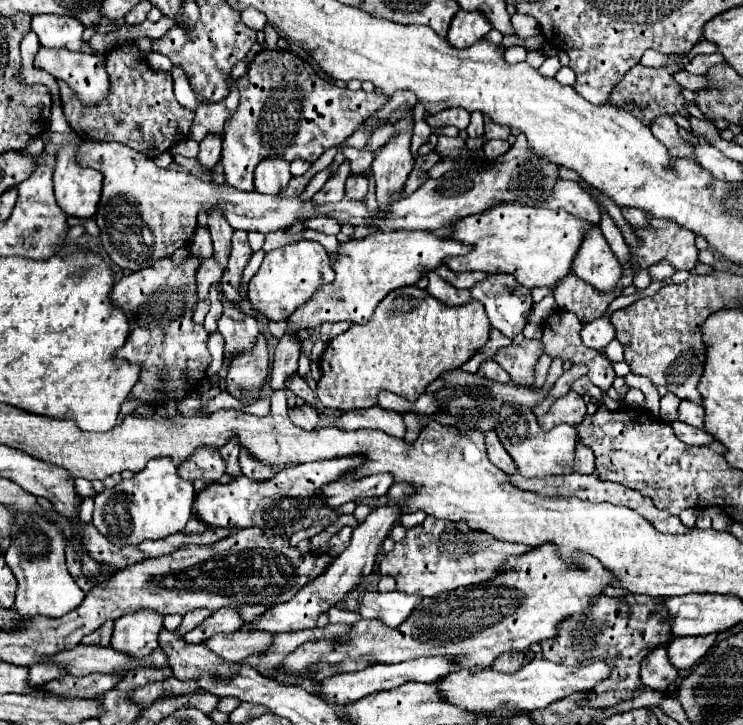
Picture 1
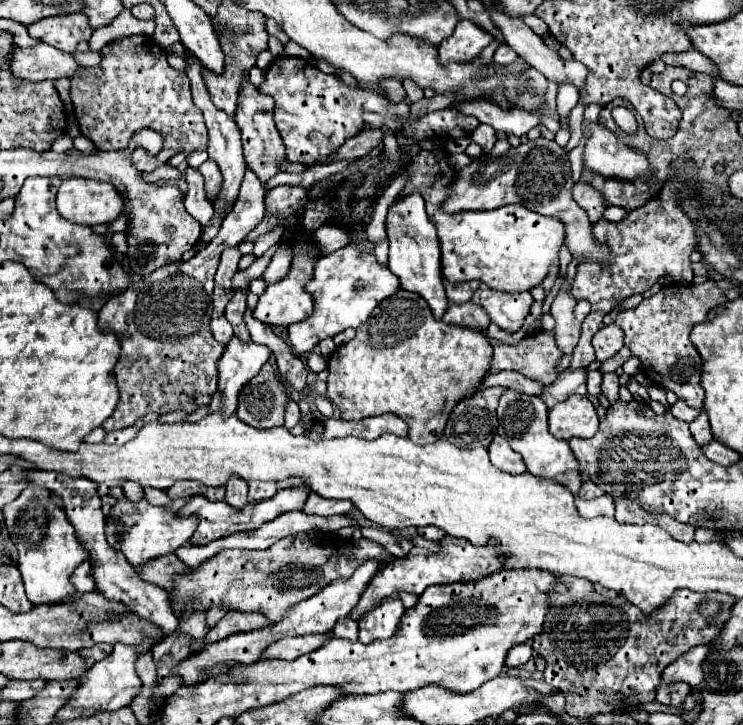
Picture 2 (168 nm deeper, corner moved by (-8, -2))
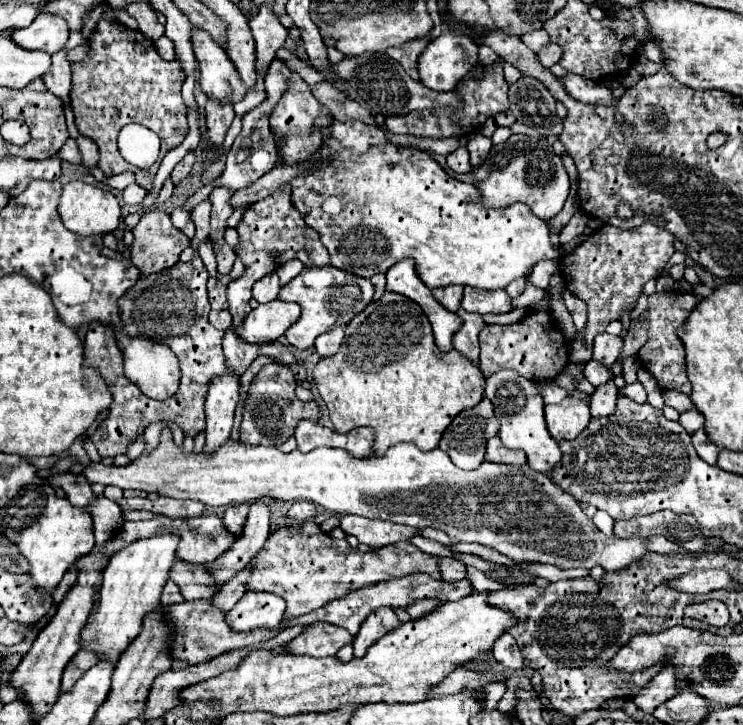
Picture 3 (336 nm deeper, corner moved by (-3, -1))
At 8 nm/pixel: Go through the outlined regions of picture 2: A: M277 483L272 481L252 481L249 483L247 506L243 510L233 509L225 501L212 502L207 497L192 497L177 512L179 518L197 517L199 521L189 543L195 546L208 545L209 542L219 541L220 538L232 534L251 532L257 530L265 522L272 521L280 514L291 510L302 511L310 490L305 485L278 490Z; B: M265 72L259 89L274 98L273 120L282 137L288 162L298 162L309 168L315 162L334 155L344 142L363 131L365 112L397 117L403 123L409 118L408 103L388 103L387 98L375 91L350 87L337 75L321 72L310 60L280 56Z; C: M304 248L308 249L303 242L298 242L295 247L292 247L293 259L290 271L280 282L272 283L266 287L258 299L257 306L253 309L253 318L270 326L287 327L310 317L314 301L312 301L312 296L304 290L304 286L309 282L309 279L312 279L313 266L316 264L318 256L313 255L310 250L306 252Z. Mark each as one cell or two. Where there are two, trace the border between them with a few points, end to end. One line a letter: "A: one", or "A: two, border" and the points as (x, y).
A: two, border (278, 490), (267, 500), (247, 505)
B: one
C: one

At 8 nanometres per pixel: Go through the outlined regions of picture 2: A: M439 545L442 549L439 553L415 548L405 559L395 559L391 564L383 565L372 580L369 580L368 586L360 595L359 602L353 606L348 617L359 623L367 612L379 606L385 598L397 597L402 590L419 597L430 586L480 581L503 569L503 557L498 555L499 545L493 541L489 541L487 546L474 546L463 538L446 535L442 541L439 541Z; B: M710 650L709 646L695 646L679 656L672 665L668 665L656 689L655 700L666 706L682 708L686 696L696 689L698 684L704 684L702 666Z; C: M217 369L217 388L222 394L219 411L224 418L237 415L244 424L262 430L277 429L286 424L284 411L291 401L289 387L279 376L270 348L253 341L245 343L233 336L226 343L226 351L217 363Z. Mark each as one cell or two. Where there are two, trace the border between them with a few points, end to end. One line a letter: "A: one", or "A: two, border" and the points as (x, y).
A: one
B: two, border (661, 681), (668, 684), (684, 681), (692, 689)
C: two, border (272, 360), (269, 360), (241, 388), (237, 399), (236, 414)

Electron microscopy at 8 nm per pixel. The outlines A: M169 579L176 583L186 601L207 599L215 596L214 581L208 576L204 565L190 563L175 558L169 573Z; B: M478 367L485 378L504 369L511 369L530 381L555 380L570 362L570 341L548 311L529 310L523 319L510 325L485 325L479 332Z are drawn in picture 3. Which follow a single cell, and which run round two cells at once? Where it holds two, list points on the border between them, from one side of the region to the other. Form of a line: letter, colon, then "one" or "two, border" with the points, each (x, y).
A: one
B: one

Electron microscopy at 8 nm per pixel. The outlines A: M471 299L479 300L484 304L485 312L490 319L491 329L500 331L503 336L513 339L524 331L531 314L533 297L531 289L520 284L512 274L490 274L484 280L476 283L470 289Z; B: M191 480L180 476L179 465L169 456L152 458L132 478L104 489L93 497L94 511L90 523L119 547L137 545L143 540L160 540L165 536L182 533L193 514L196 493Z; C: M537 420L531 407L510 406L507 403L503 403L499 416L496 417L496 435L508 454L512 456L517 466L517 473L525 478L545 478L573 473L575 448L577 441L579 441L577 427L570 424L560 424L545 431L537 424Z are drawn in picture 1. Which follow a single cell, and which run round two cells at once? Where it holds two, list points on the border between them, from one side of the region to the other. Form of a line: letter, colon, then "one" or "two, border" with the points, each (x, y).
A: one
B: one
C: one

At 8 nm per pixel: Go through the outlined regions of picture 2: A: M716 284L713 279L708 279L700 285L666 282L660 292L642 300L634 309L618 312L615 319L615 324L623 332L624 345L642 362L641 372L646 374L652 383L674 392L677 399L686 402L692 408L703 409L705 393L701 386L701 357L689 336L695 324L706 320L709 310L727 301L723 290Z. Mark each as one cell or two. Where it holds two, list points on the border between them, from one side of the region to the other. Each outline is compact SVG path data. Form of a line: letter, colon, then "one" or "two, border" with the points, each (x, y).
A: one

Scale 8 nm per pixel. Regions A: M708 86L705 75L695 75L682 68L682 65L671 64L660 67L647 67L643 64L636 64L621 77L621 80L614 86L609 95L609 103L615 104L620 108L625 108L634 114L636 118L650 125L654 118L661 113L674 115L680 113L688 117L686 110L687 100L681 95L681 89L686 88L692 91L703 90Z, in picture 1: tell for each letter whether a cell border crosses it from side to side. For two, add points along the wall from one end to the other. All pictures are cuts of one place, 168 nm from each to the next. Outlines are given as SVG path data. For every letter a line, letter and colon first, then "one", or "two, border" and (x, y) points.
A: two, border (681, 68), (678, 68), (672, 74), (672, 78), (681, 88)

